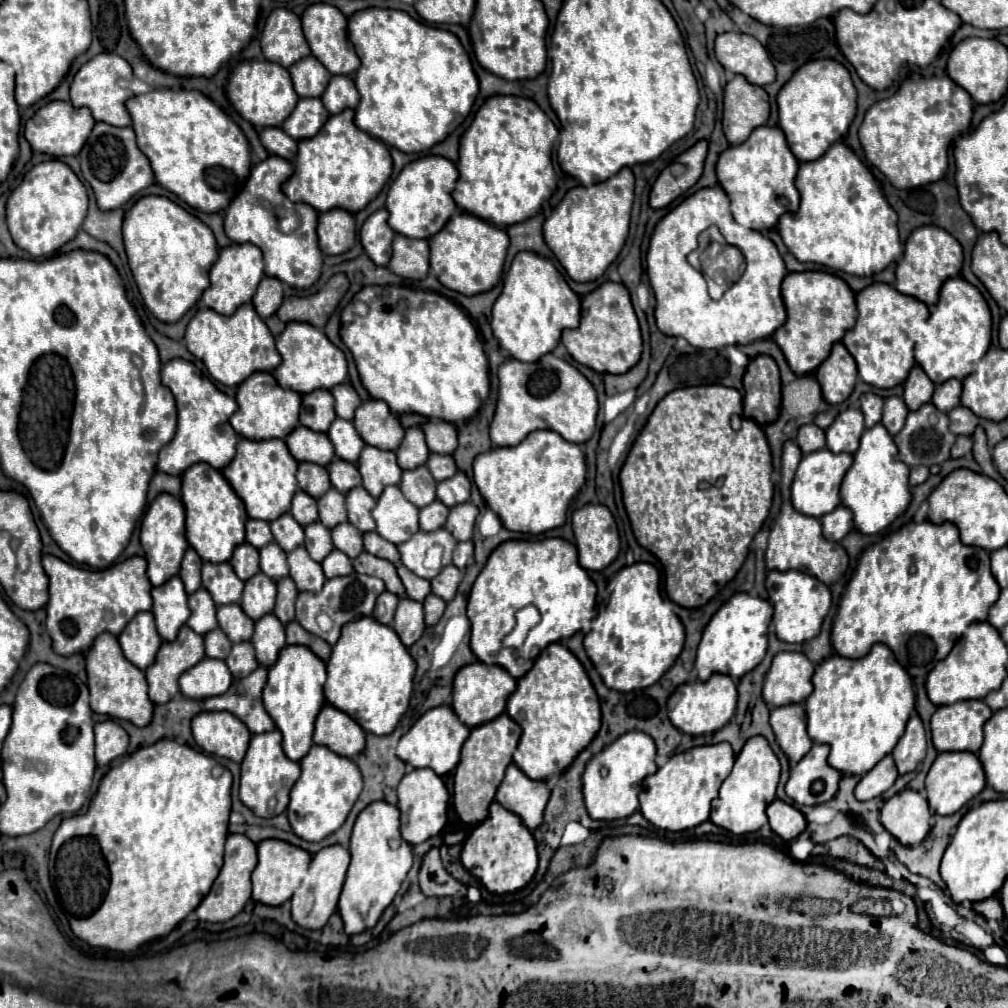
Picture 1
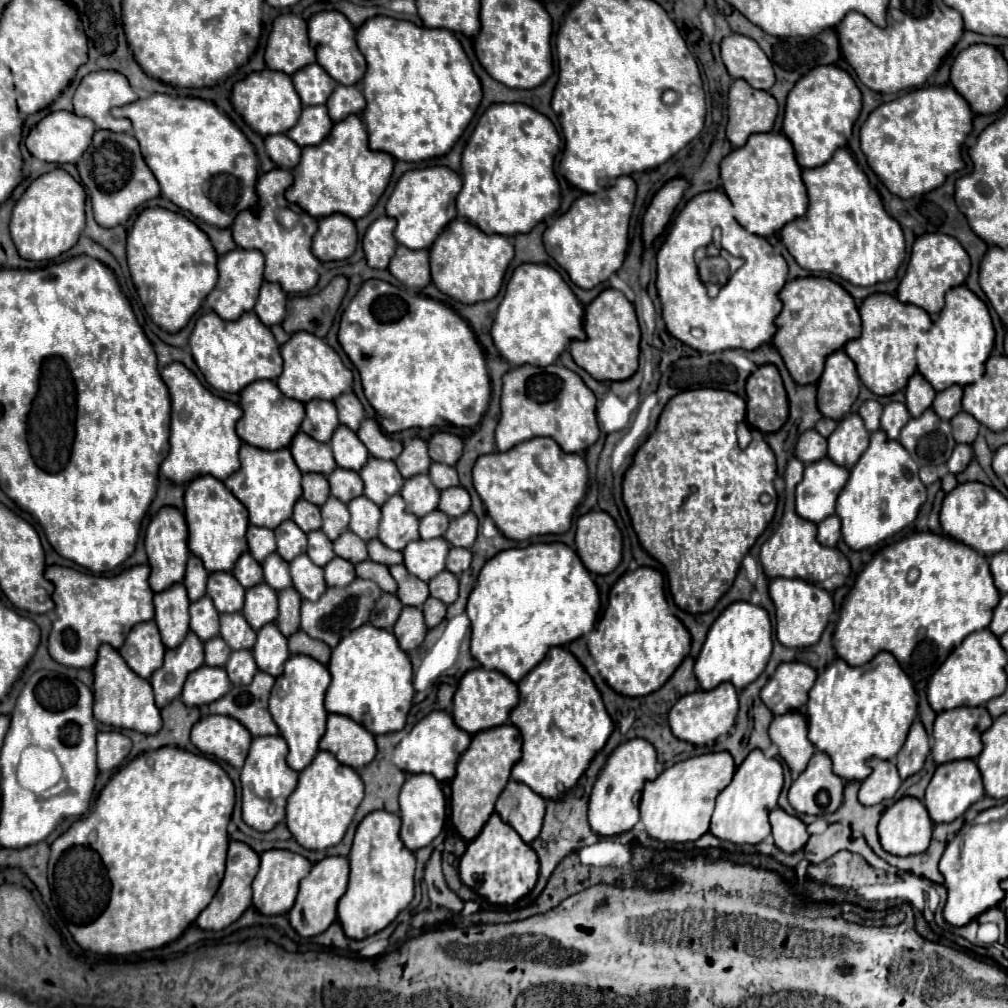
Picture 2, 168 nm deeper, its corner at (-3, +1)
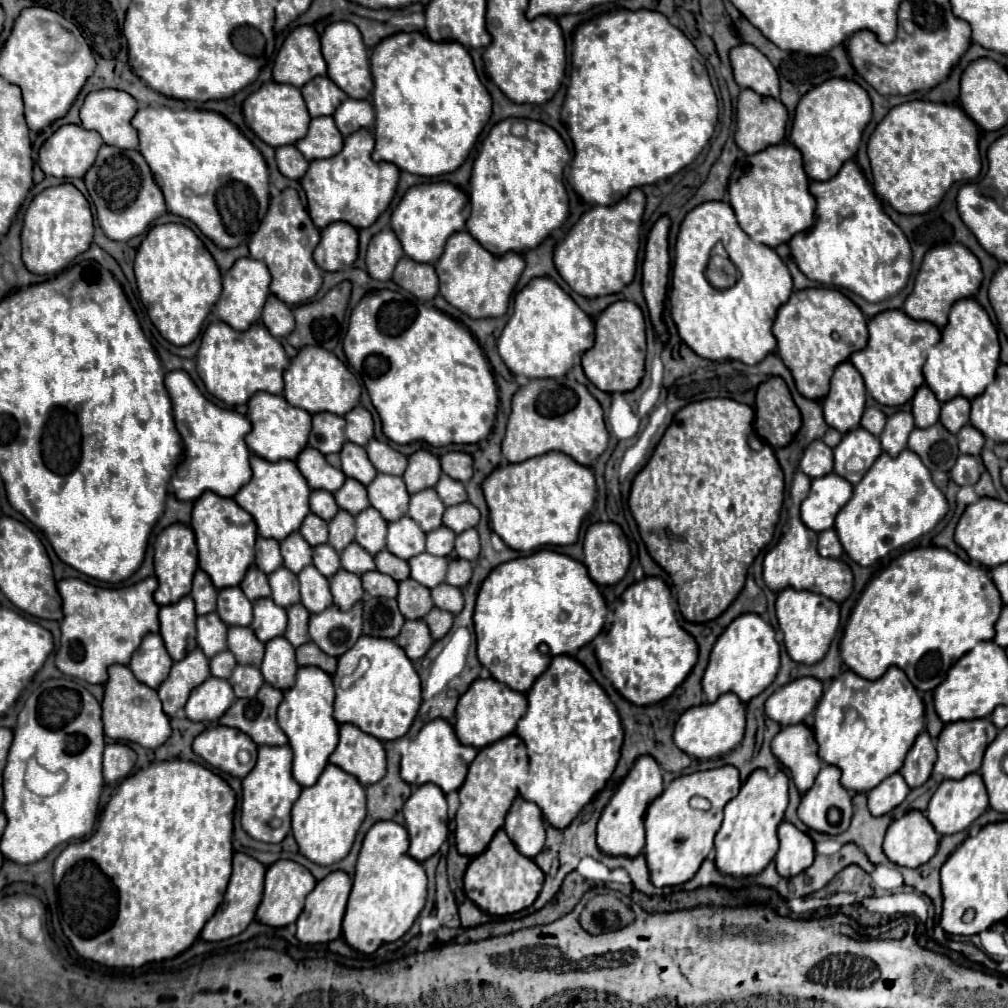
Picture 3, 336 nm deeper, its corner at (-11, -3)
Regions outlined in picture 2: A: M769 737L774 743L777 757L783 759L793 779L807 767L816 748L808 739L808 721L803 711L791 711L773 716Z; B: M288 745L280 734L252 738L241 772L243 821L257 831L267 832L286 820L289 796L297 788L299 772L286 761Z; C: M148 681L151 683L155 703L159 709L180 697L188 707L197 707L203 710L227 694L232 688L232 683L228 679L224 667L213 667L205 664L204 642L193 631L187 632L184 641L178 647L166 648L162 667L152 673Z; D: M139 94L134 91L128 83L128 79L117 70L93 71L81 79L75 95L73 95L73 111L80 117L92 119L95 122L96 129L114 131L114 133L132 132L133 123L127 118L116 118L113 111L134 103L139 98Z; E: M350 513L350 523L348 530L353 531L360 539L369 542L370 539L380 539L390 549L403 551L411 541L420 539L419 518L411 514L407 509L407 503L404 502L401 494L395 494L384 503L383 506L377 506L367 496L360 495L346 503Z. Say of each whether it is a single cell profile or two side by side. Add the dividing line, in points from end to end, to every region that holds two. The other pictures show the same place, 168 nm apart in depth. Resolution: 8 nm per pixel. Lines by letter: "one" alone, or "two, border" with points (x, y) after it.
A: one
B: one
C: two, border (204, 664), (195, 669), (186, 678), (180, 696)
D: one
E: two, border (380, 506), (381, 516), (377, 526), (378, 537)

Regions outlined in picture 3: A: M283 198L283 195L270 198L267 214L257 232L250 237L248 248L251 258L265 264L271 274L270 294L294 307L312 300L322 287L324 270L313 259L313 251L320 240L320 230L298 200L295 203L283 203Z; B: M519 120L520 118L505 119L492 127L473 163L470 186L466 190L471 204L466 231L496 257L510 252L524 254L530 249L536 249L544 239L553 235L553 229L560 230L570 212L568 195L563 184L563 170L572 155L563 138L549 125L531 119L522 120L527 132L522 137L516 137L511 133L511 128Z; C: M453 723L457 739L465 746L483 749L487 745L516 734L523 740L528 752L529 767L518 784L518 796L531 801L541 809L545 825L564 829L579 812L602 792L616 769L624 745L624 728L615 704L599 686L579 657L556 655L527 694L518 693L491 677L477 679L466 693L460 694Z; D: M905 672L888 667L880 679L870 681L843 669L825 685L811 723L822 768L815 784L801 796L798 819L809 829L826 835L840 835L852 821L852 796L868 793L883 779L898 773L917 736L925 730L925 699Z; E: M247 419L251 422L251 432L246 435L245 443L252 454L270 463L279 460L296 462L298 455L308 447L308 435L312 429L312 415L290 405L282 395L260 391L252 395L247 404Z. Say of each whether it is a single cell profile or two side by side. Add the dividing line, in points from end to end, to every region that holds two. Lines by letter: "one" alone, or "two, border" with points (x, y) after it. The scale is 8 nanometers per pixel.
A: one
B: one
C: two, border (526, 694), (526, 710), (516, 723), (516, 733)
D: two, border (823, 763), (833, 764), (840, 771), (839, 781), (852, 795)
E: one

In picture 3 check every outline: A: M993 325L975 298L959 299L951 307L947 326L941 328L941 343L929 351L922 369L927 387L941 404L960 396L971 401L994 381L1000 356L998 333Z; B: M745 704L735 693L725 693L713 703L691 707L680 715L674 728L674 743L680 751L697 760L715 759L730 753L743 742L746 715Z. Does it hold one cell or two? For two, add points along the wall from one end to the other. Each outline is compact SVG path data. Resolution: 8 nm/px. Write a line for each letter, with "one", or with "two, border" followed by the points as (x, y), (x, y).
A: one
B: one

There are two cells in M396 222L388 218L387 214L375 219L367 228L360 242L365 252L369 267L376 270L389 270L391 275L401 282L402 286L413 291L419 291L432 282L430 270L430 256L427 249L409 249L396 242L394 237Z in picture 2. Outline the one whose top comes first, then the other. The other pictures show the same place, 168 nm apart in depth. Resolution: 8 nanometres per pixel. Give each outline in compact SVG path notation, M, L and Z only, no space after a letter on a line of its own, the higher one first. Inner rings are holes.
M387 214L375 219L367 228L360 242L369 267L376 270L388 270L392 256L395 255L398 242L394 237L396 222Z
M398 244L395 255L388 263L388 270L402 286L413 291L421 292L428 283L432 282L427 249L409 249Z

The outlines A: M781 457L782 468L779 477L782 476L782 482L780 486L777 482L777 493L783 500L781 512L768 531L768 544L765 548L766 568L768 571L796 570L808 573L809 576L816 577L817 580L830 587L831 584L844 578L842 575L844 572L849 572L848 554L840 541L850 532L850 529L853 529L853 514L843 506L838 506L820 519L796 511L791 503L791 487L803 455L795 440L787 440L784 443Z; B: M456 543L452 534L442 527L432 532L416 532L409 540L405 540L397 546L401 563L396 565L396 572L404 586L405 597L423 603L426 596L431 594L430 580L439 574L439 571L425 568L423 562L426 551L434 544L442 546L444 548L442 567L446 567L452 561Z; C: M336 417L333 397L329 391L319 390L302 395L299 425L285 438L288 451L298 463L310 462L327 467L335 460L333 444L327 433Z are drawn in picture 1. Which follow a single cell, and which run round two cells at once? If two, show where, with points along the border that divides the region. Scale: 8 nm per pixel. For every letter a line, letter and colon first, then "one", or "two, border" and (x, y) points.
A: two, border (819, 519), (821, 534), (826, 539), (839, 543)
B: two, border (401, 564), (415, 573), (429, 581)
C: two, border (299, 425), (304, 425), (310, 430), (326, 433)

